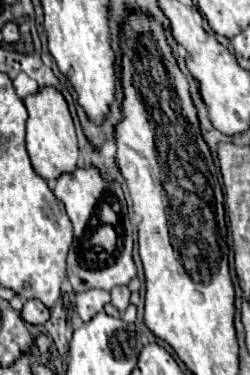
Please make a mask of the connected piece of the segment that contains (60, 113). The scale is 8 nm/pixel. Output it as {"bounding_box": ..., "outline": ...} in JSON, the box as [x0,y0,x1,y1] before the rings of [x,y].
{"bounding_box":[24,88,78,182],"outline":[[[42,88],[36,94],[28,96],[24,100],[28,110],[28,124],[26,124],[26,150],[30,156],[30,162],[40,178],[46,182],[58,180],[64,172],[74,172],[78,164],[78,140],[74,122],[68,110],[68,104],[60,92],[54,88]]]}

